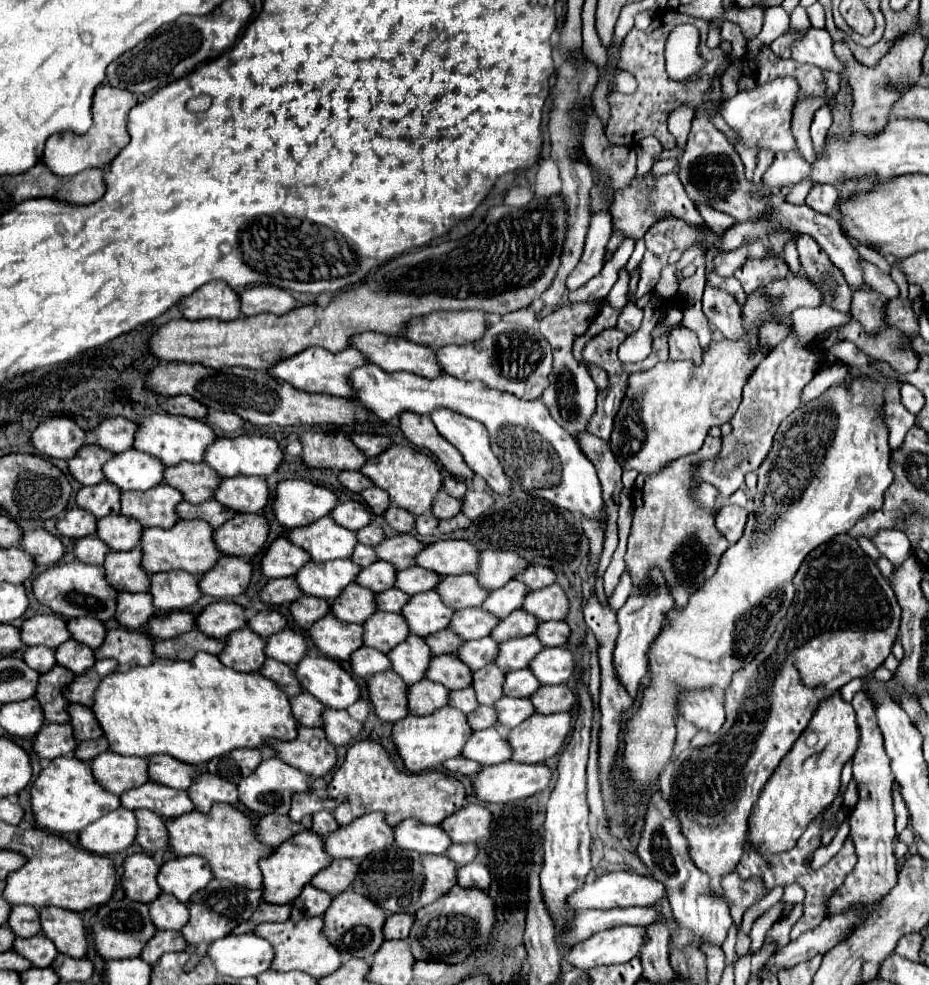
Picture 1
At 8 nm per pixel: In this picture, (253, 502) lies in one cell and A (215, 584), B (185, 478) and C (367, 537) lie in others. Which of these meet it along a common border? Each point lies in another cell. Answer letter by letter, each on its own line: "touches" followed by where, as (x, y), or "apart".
A: apart
B: touches (216, 488)
C: apart

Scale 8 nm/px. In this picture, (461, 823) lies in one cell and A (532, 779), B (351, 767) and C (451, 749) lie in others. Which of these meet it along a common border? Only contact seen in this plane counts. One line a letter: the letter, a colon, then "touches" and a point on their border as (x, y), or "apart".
A: touches (480, 802)
B: touches (453, 812)
C: apart

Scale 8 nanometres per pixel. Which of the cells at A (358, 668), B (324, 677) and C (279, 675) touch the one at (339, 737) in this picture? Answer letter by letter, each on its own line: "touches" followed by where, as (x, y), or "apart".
A: apart
B: touches (336, 708)
C: apart

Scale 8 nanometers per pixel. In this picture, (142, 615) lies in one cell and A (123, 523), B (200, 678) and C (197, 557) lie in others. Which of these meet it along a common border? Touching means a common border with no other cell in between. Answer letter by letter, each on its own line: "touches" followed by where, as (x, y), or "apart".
A: apart
B: apart
C: apart

